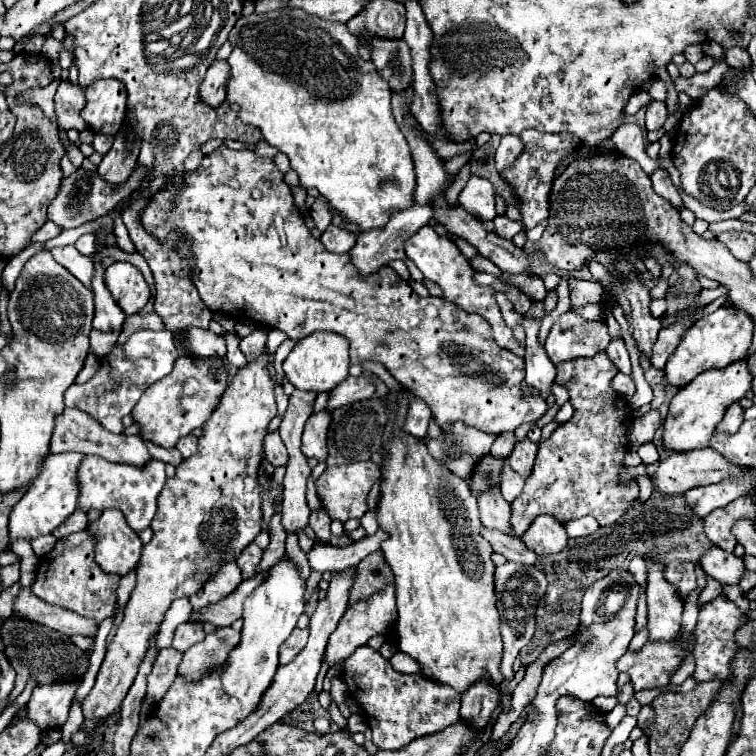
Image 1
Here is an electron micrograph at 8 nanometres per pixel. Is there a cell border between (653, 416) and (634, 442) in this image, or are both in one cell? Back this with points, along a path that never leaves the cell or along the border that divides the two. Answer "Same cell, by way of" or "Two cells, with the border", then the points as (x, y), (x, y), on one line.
Same cell, by way of (644, 431)

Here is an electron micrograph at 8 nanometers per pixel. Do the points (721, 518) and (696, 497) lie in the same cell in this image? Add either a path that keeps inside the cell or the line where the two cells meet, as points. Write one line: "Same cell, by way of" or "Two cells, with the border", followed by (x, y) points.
Two cells, with the border (704, 518), (707, 517), (713, 510), (725, 507), (727, 504), (733, 502), (733, 500), (745, 496)

